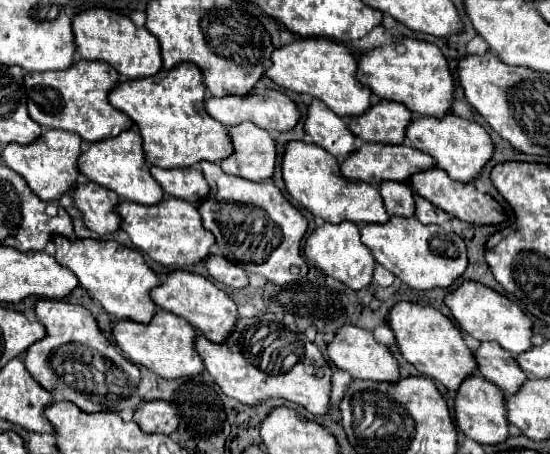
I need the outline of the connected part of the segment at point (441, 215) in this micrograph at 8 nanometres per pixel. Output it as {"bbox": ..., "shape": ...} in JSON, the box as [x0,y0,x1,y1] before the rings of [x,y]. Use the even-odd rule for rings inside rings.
{"bbox":[416,195,450,225],"shape":[[[416,195],[416,219],[418,219],[420,223],[424,223],[424,225],[430,225],[430,223],[442,225],[442,223],[450,221],[450,215],[448,215],[446,211],[438,209],[436,205],[428,203],[424,197]]]}

